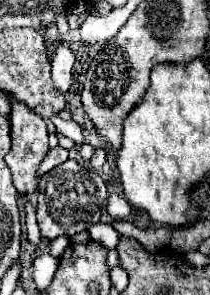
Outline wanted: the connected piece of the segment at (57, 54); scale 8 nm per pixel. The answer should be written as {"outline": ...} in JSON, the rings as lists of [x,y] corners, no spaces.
{"outline":[[[57,42],[51,52],[51,66],[53,66],[53,82],[57,88],[67,94],[71,86],[71,68],[75,62],[75,54],[71,52],[67,42]]]}

